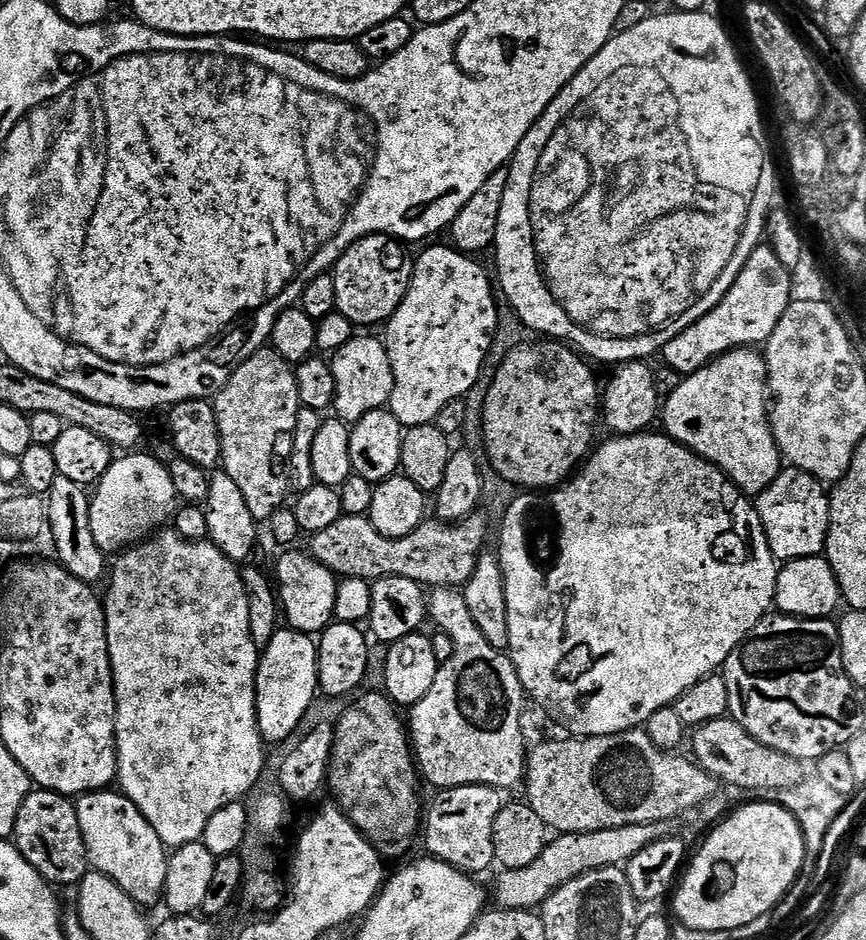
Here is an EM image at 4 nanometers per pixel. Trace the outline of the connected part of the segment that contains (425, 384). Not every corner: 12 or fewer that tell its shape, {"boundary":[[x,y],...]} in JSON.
{"boundary":[[444,244],[386,322],[387,407],[436,421],[478,380],[493,281]]}

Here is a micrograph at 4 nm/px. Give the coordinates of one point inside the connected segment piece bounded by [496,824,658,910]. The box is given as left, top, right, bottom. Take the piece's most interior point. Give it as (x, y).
(573, 853)

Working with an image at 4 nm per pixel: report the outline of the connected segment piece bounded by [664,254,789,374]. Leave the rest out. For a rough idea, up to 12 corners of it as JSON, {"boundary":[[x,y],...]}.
{"boundary":[[758,254],[664,348],[691,374],[735,348],[767,345],[789,304],[762,288]]}

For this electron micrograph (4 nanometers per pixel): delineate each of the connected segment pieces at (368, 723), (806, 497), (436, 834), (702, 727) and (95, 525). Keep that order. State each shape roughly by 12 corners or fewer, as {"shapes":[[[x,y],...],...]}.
{"shapes":[[[380,690],[336,723],[326,784],[373,842],[422,828],[409,725]],[[788,466],[755,501],[777,561],[819,556],[830,499]],[[491,784],[435,793],[428,848],[452,862],[492,850],[506,803]],[[737,720],[695,725],[691,755],[714,778],[793,784],[805,761]],[[113,459],[90,500],[105,554],[151,537],[178,508],[167,463]]]}

